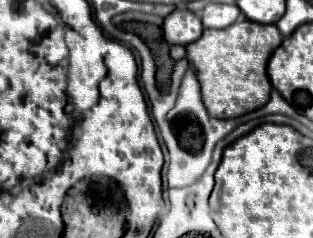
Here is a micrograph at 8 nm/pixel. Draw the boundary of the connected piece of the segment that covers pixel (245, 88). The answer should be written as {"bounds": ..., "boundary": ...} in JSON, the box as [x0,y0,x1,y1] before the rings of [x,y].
{"bounds":[186,19,282,117],"boundary":[[[238,19],[226,29],[204,29],[198,41],[186,45],[186,59],[196,69],[202,87],[202,101],[212,117],[240,117],[268,103],[272,83],[266,73],[266,63],[280,41],[282,35],[276,25]]]}

